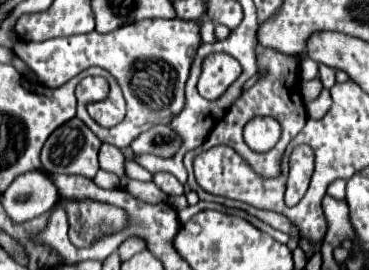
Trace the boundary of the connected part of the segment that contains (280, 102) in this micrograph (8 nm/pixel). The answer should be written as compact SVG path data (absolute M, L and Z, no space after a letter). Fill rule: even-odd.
M256 43L256 59L258 59L258 71L260 71L258 81L256 81L248 91L244 91L242 97L228 109L226 117L214 127L214 133L210 133L210 137L208 137L200 147L196 147L196 149L192 149L192 151L188 151L188 153L184 155L184 165L186 165L186 169L188 169L188 185L190 185L192 191L198 193L198 197L200 197L202 201L216 201L216 203L222 203L222 205L226 205L226 207L244 209L246 213L256 215L260 221L272 225L274 229L278 229L278 231L282 231L282 233L286 233L288 237L292 237L292 239L298 241L298 239L300 239L300 231L290 223L288 217L284 217L284 215L280 215L280 213L274 213L274 211L256 209L256 207L250 207L250 205L246 205L246 203L240 203L240 201L228 201L228 199L224 199L224 197L210 195L210 193L202 191L202 187L198 187L198 183L196 183L196 179L194 179L194 173L192 173L192 161L194 161L194 157L196 157L198 153L214 147L214 145L222 145L222 143L224 143L224 145L234 145L238 151L250 151L250 147L244 143L242 129L244 129L244 125L246 125L250 119L254 119L254 117L258 117L258 115L266 115L266 117L278 119L278 123L280 123L280 127L282 127L282 135L280 135L278 143L272 147L272 151L278 151L278 149L284 151L286 145L290 143L290 139L292 139L296 133L300 133L300 129L304 127L304 123L306 123L308 117L306 117L306 107L304 107L302 95L300 95L300 83L298 83L298 81L292 81L292 87L288 85L288 75L290 75L290 71L298 71L302 57L300 57L300 55L288 55L288 53L282 53L282 51L278 51L278 49L264 47L264 45Z

